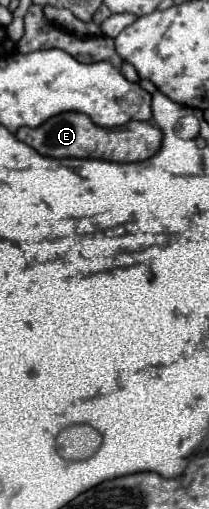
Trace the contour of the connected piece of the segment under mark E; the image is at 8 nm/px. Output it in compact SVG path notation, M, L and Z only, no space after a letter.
M67 111L59 113L51 119L47 119L39 127L21 127L17 133L17 139L33 147L39 155L43 157L89 157L89 159L103 159L103 161L117 161L117 163L135 163L135 161L145 161L153 157L159 151L159 137L161 129L147 121L129 121L123 127L99 127L91 121L89 115L77 113L77 111Z

